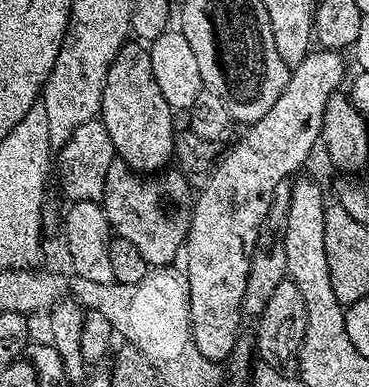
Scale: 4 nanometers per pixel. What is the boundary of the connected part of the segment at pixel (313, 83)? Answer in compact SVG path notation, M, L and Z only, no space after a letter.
M311 49L310 54L291 69L288 84L284 92L280 92L280 100L276 100L276 104L272 104L272 108L268 108L268 112L264 112L260 120L253 122L247 129L250 131L227 154L225 151L224 157L205 179L206 187L199 194L197 191L190 215L190 231L184 247L184 269L190 289L192 340L196 340L196 348L200 348L200 354L208 356L208 360L225 363L225 358L229 359L233 355L234 348L240 341L238 325L244 319L244 288L248 288L250 265L254 251L260 245L258 233L262 226L264 230L267 225L276 188L282 182L293 179L299 173L297 170L309 160L314 145L319 145L325 109L330 98L339 93L338 85L346 74L346 62L342 58L345 57L336 50Z

